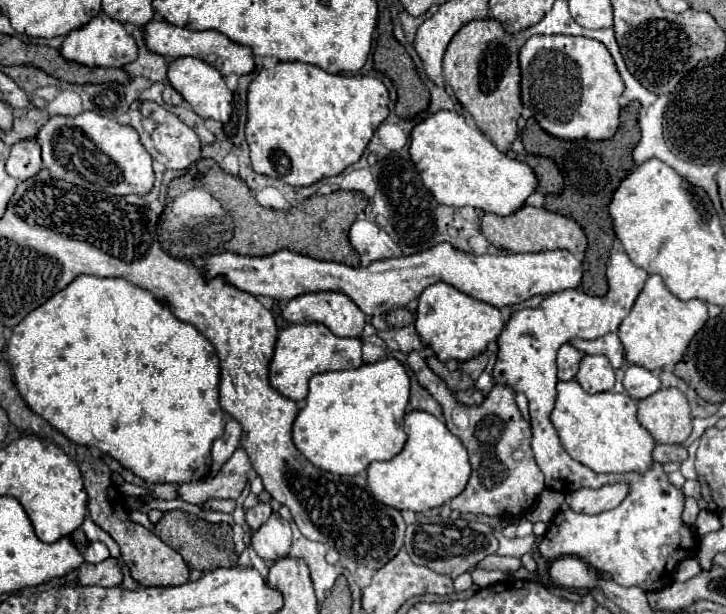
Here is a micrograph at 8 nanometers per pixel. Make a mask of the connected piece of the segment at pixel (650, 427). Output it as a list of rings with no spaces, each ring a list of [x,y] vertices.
[[[660,388],[640,400],[638,420],[658,444],[682,444],[692,432],[690,404],[678,388]]]

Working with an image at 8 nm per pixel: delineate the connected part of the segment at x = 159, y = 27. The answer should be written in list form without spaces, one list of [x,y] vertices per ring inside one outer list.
[[[154,20],[146,26],[146,46],[148,46],[150,52],[166,56],[170,60],[176,60],[176,58],[182,58],[182,56],[200,58],[206,64],[214,66],[222,76],[228,76],[232,72],[236,72],[238,76],[244,76],[244,74],[254,72],[254,66],[256,66],[252,50],[248,46],[236,44],[236,42],[228,40],[222,32],[216,32],[216,30],[194,32],[194,30],[188,30],[188,28],[180,28],[180,26],[168,24],[168,22],[156,22]]]

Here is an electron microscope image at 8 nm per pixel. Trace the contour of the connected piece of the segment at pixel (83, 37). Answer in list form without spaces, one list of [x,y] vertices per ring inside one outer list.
[[[100,12],[96,18],[92,18],[84,28],[74,30],[66,36],[60,54],[66,60],[78,62],[82,66],[98,66],[98,68],[122,68],[130,62],[134,62],[138,58],[138,46],[134,42],[134,38],[124,30],[124,26],[118,20],[112,20],[108,14]]]

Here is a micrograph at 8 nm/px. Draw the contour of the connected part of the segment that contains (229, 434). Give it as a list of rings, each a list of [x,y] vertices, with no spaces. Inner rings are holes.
[[[228,420],[224,434],[212,444],[212,476],[216,476],[222,464],[240,446],[240,436],[242,436],[242,426],[236,420]]]

